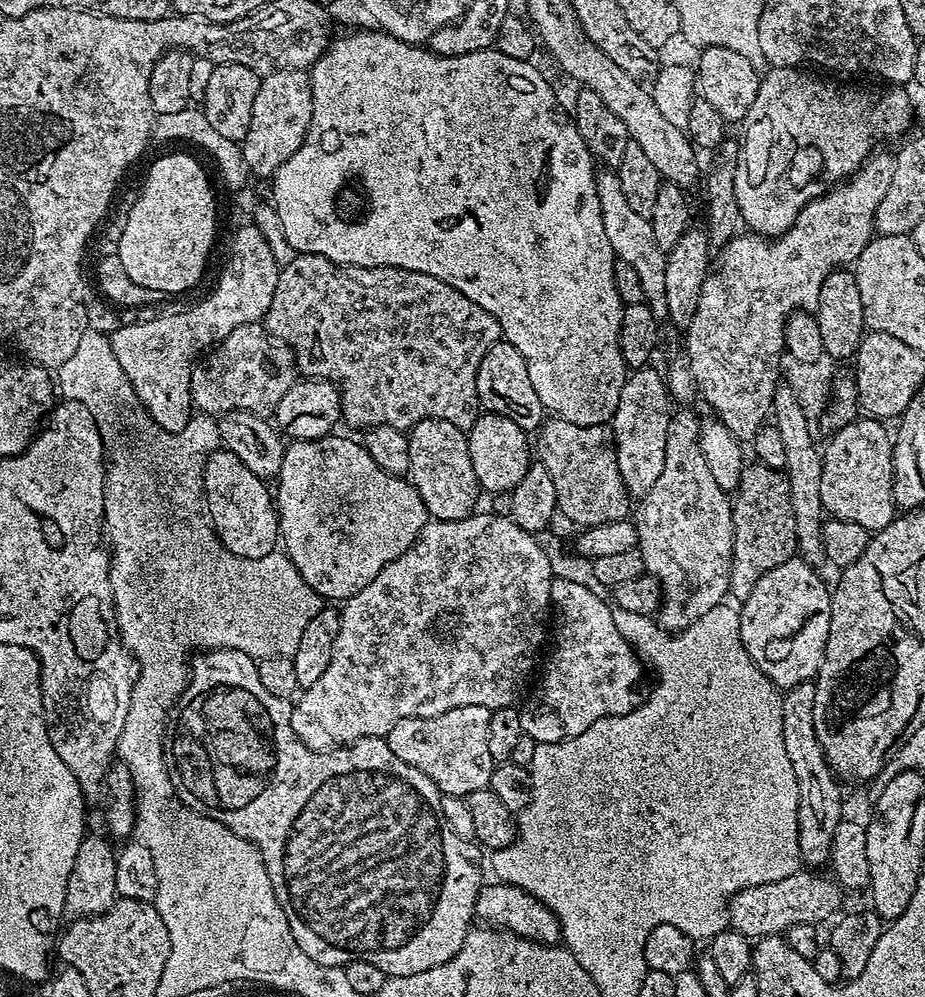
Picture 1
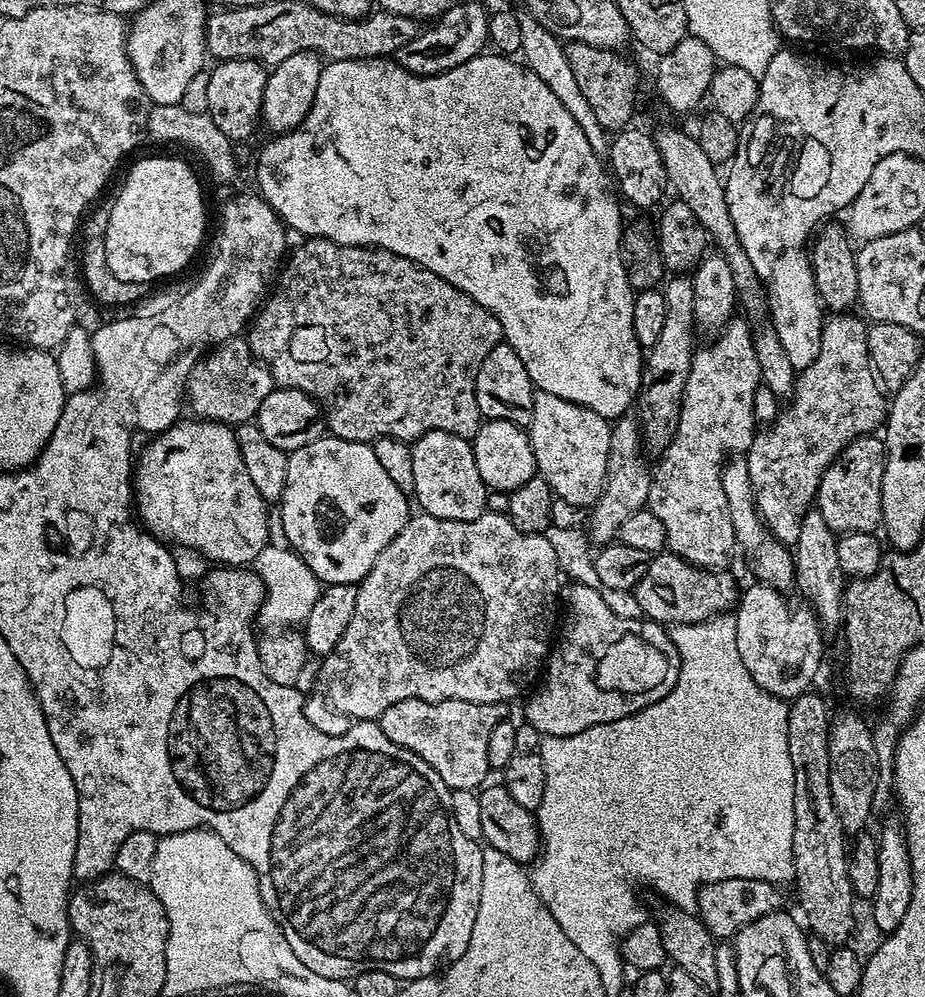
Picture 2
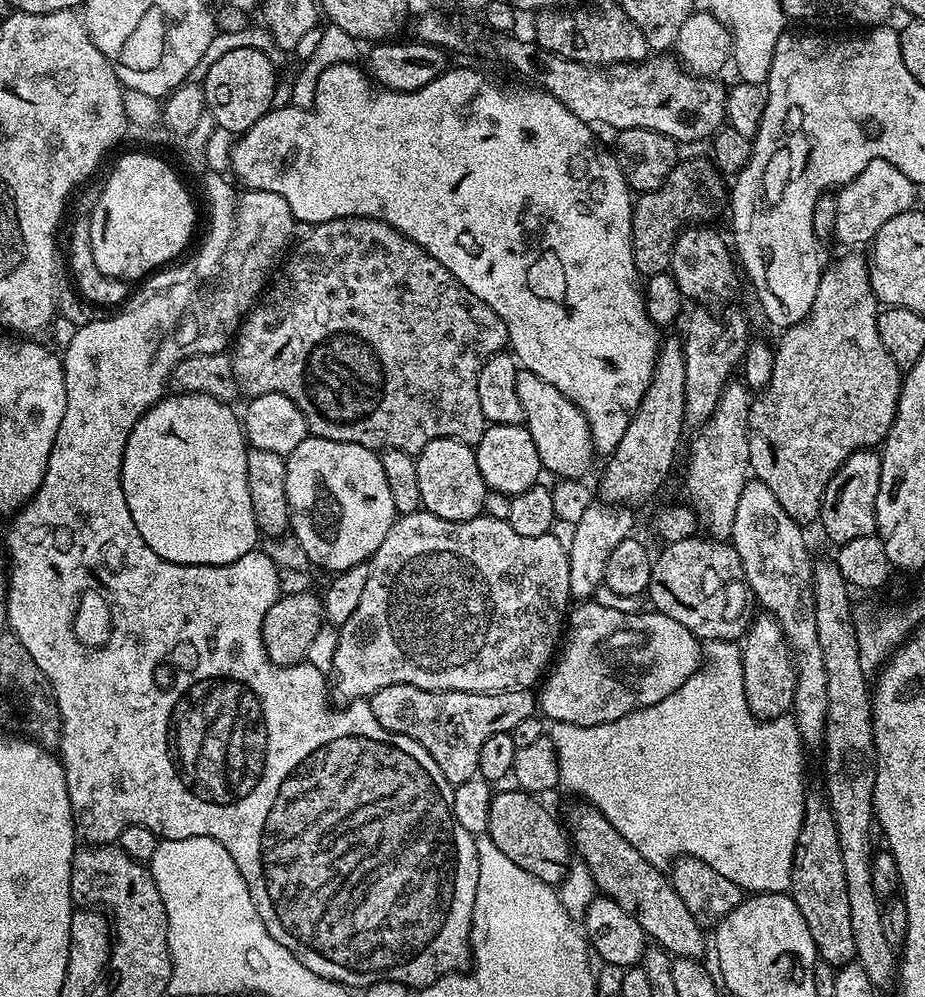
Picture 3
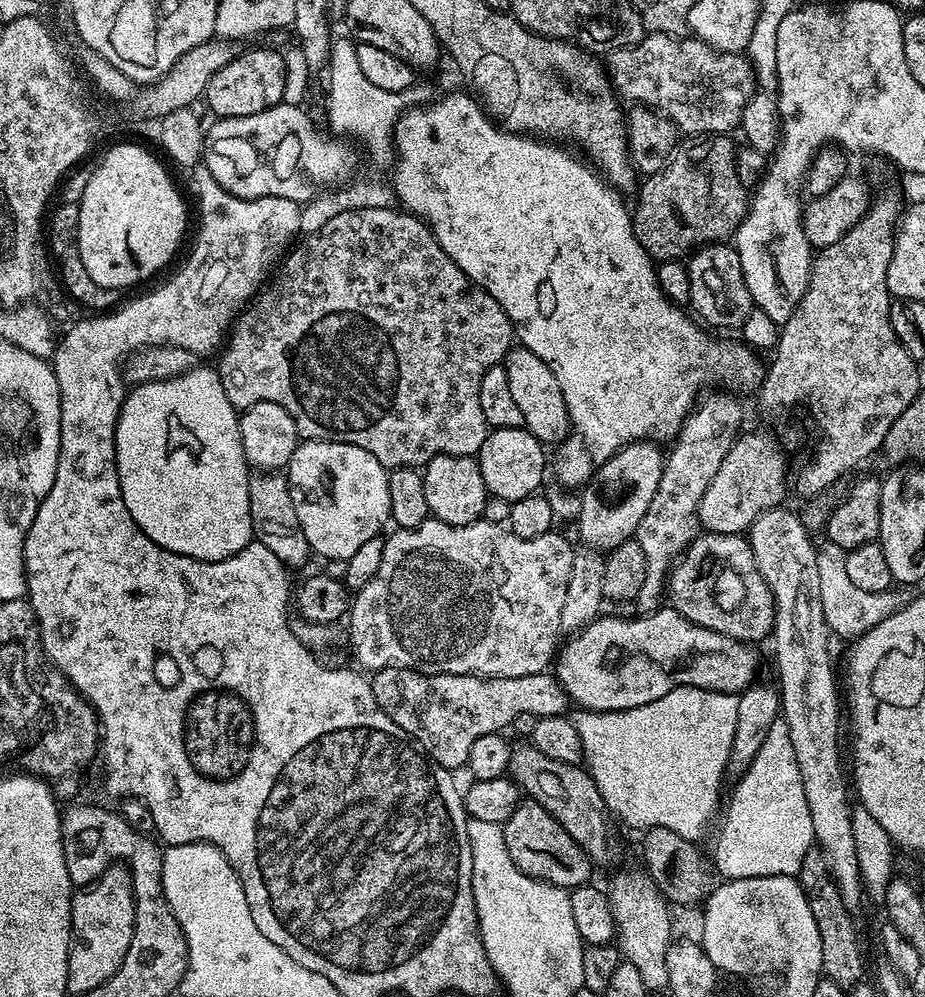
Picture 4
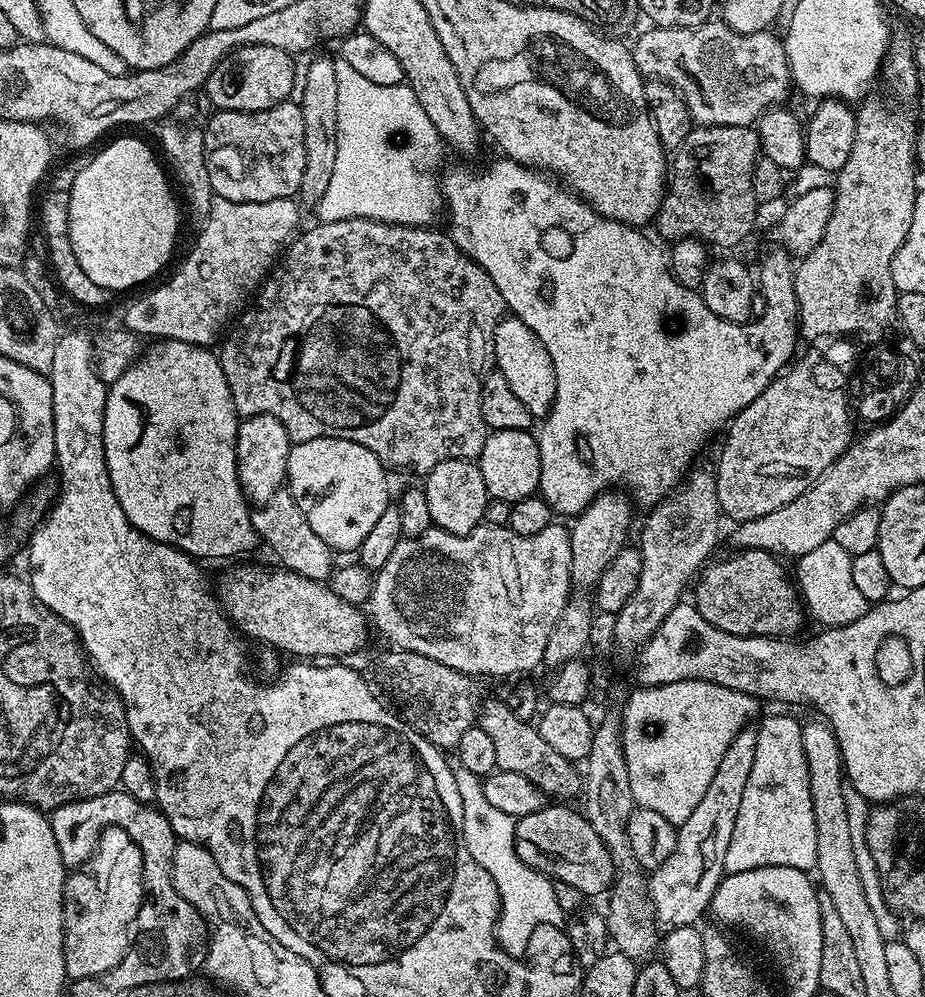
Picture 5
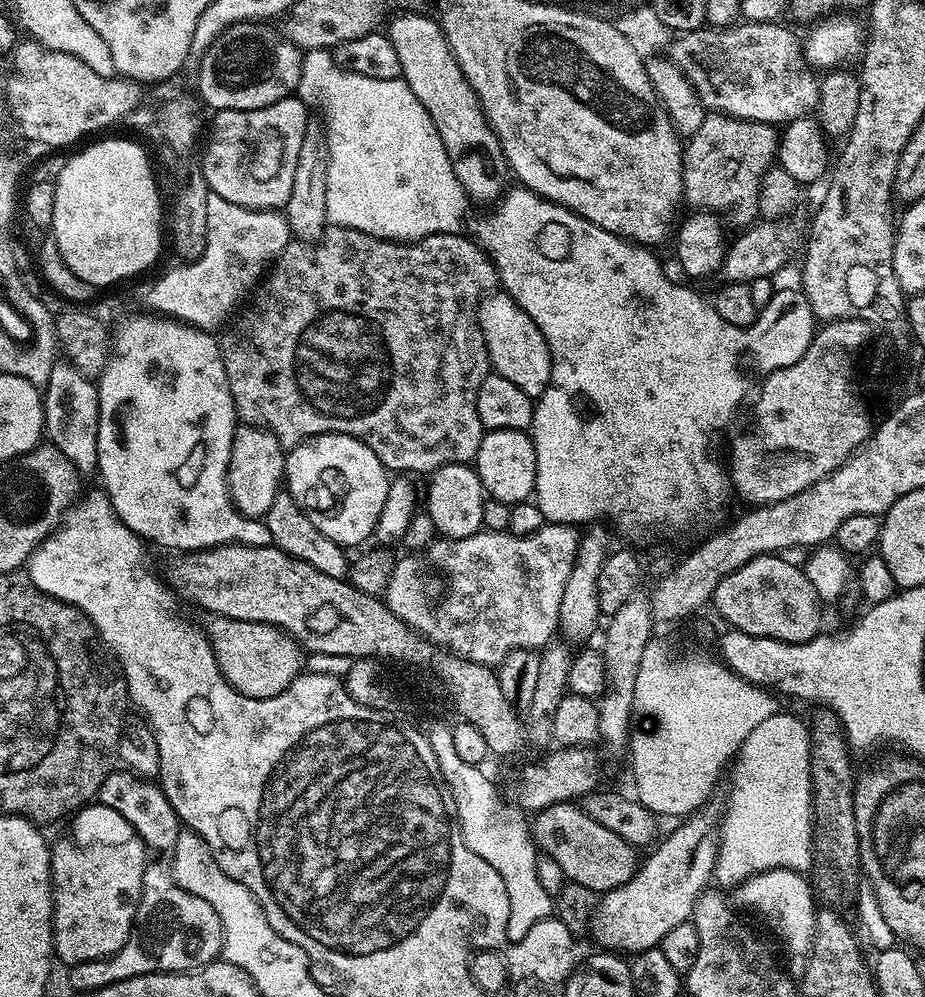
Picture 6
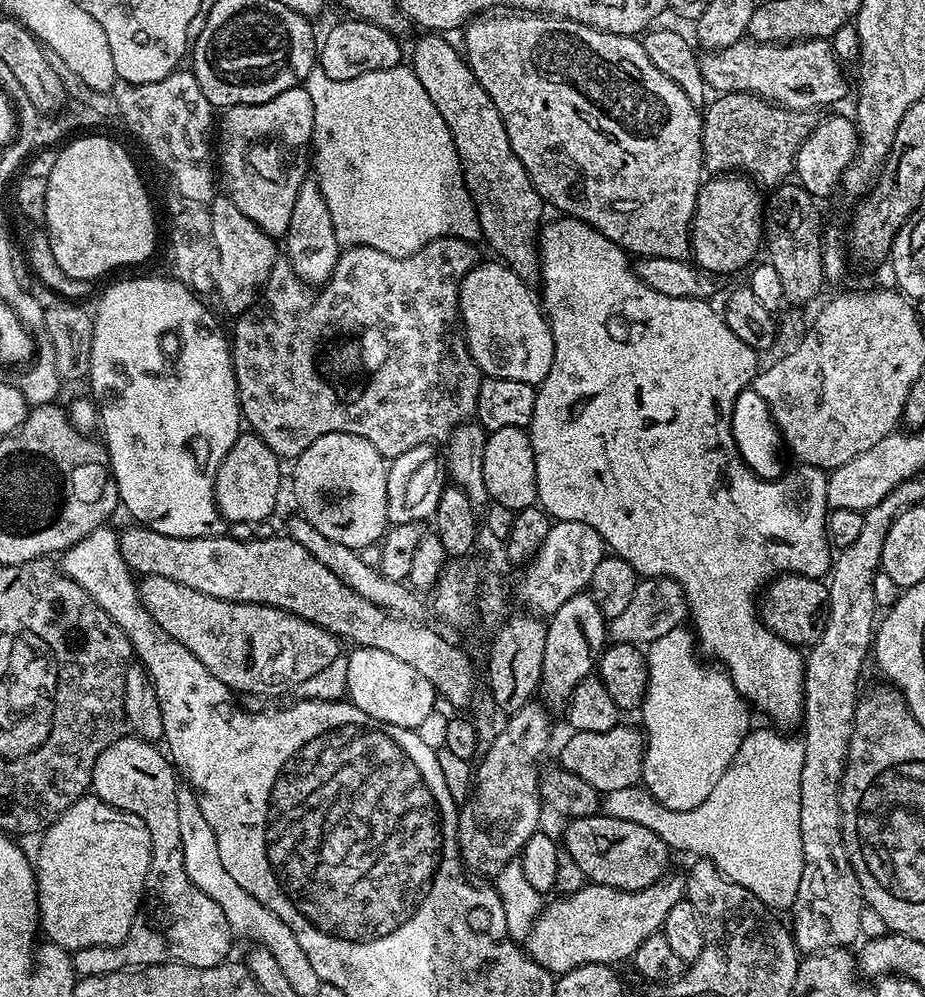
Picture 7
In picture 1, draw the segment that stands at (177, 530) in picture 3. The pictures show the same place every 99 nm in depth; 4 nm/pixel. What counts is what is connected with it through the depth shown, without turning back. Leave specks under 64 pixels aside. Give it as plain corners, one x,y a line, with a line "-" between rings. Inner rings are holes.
217,450
204,464
206,512
216,529
216,536
234,554
257,560
277,551
280,540
280,517
276,514
269,485
250,474
242,458
227,450

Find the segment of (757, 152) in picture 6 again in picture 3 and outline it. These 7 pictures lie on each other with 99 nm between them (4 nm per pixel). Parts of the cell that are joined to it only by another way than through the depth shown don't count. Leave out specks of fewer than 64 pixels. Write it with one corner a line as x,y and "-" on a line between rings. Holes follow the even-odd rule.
681,159
662,186
653,192
641,192
635,197
632,206
632,253
641,277
669,271
674,242
686,226
703,221
700,219
707,214
708,188
715,186
718,172
705,160

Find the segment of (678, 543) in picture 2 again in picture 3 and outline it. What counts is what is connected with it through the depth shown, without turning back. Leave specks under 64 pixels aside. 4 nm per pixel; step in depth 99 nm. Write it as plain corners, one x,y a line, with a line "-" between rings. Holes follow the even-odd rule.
740,382
729,383
712,417
693,435
697,436
692,440
692,485
688,488
688,496
693,501
688,500
699,509
704,520
708,519
708,528
712,531
709,533
716,538
731,537
738,498
750,476
749,403
750,396
745,385

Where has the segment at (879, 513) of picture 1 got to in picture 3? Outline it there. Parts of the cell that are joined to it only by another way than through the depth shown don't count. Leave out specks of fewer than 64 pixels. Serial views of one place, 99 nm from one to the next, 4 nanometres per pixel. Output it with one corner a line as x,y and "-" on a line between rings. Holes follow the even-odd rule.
876,450
856,452
830,478
822,498
818,524
824,527
832,546
851,542
854,538
877,535
876,503
880,481
880,458
881,453

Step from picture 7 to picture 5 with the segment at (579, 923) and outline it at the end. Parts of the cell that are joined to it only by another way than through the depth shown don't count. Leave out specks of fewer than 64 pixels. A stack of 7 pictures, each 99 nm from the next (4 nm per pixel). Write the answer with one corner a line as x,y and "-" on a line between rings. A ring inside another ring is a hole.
755,727
743,728
726,746
702,802
694,806
694,814
679,825
676,834
676,849
662,866
651,869
647,877
648,897
652,899
655,923
665,929
677,928
683,924
696,924
703,912
709,911
714,890
724,879
726,850
730,850
730,838
734,834
734,822
738,822
738,809
742,807
742,793
746,790
746,778
754,767
754,750
758,746

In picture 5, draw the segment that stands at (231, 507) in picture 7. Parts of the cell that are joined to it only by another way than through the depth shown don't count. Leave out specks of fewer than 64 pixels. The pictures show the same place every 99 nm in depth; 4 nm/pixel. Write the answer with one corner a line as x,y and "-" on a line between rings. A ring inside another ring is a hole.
270,414
245,416
236,426
236,477
245,497
253,505
270,502
274,494
285,487
288,475
288,452
292,441
286,434
286,426

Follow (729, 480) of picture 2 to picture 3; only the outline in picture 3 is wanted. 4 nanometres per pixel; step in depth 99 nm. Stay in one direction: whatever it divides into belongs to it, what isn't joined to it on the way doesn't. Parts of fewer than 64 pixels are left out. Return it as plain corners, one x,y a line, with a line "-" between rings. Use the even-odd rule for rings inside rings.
758,479
747,481
738,498
730,543
742,558
742,570
755,603
774,617
784,632
784,640
796,667
796,685
791,715
796,716
795,735
809,749
819,749
824,742
824,727
828,718
826,696
826,665
818,647
818,622
814,618
814,556
808,553
801,521
790,518
774,494

